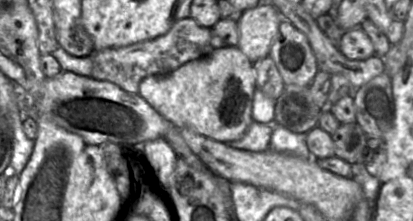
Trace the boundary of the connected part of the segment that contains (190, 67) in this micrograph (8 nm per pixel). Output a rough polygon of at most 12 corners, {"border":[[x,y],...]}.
{"border":[[215,49],[139,95],[174,126],[223,143],[253,122],[253,63]]}

